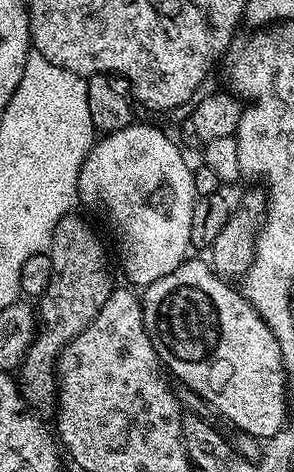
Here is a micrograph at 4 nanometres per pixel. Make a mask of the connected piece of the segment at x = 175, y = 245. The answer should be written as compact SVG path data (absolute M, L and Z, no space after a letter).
M133 124L113 134L103 135L93 145L91 152L86 156L86 160L82 164L82 172L78 176L79 201L81 203L85 202L94 213L105 214L108 217L108 222L112 225L113 232L120 237L120 258L124 261L124 274L133 282L129 282L133 287L143 288L154 284L154 280L162 280L162 276L170 276L170 272L174 272L174 268L181 266L189 257L190 251L192 250L190 216L194 216L194 204L197 199L192 174L193 167L191 165L187 166L184 163L184 158L180 155L179 148L156 126L139 126L139 124Z

